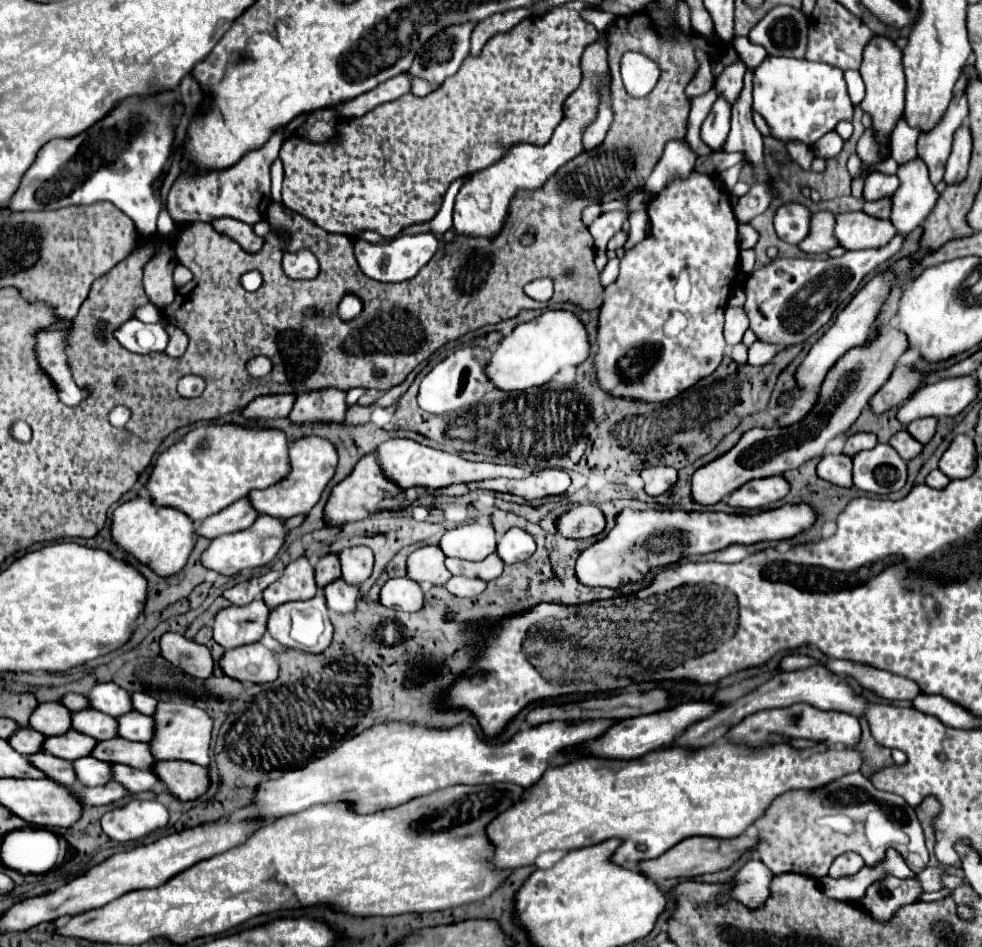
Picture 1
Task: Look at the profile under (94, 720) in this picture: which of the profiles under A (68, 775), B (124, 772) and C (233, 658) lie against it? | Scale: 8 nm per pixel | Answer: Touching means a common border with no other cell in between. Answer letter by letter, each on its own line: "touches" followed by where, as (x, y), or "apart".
A: apart
B: apart
C: apart

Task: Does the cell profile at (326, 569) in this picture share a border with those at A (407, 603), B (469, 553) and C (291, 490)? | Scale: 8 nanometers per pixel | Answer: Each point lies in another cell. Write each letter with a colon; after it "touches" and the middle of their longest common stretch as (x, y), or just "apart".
A: apart
B: apart
C: apart

